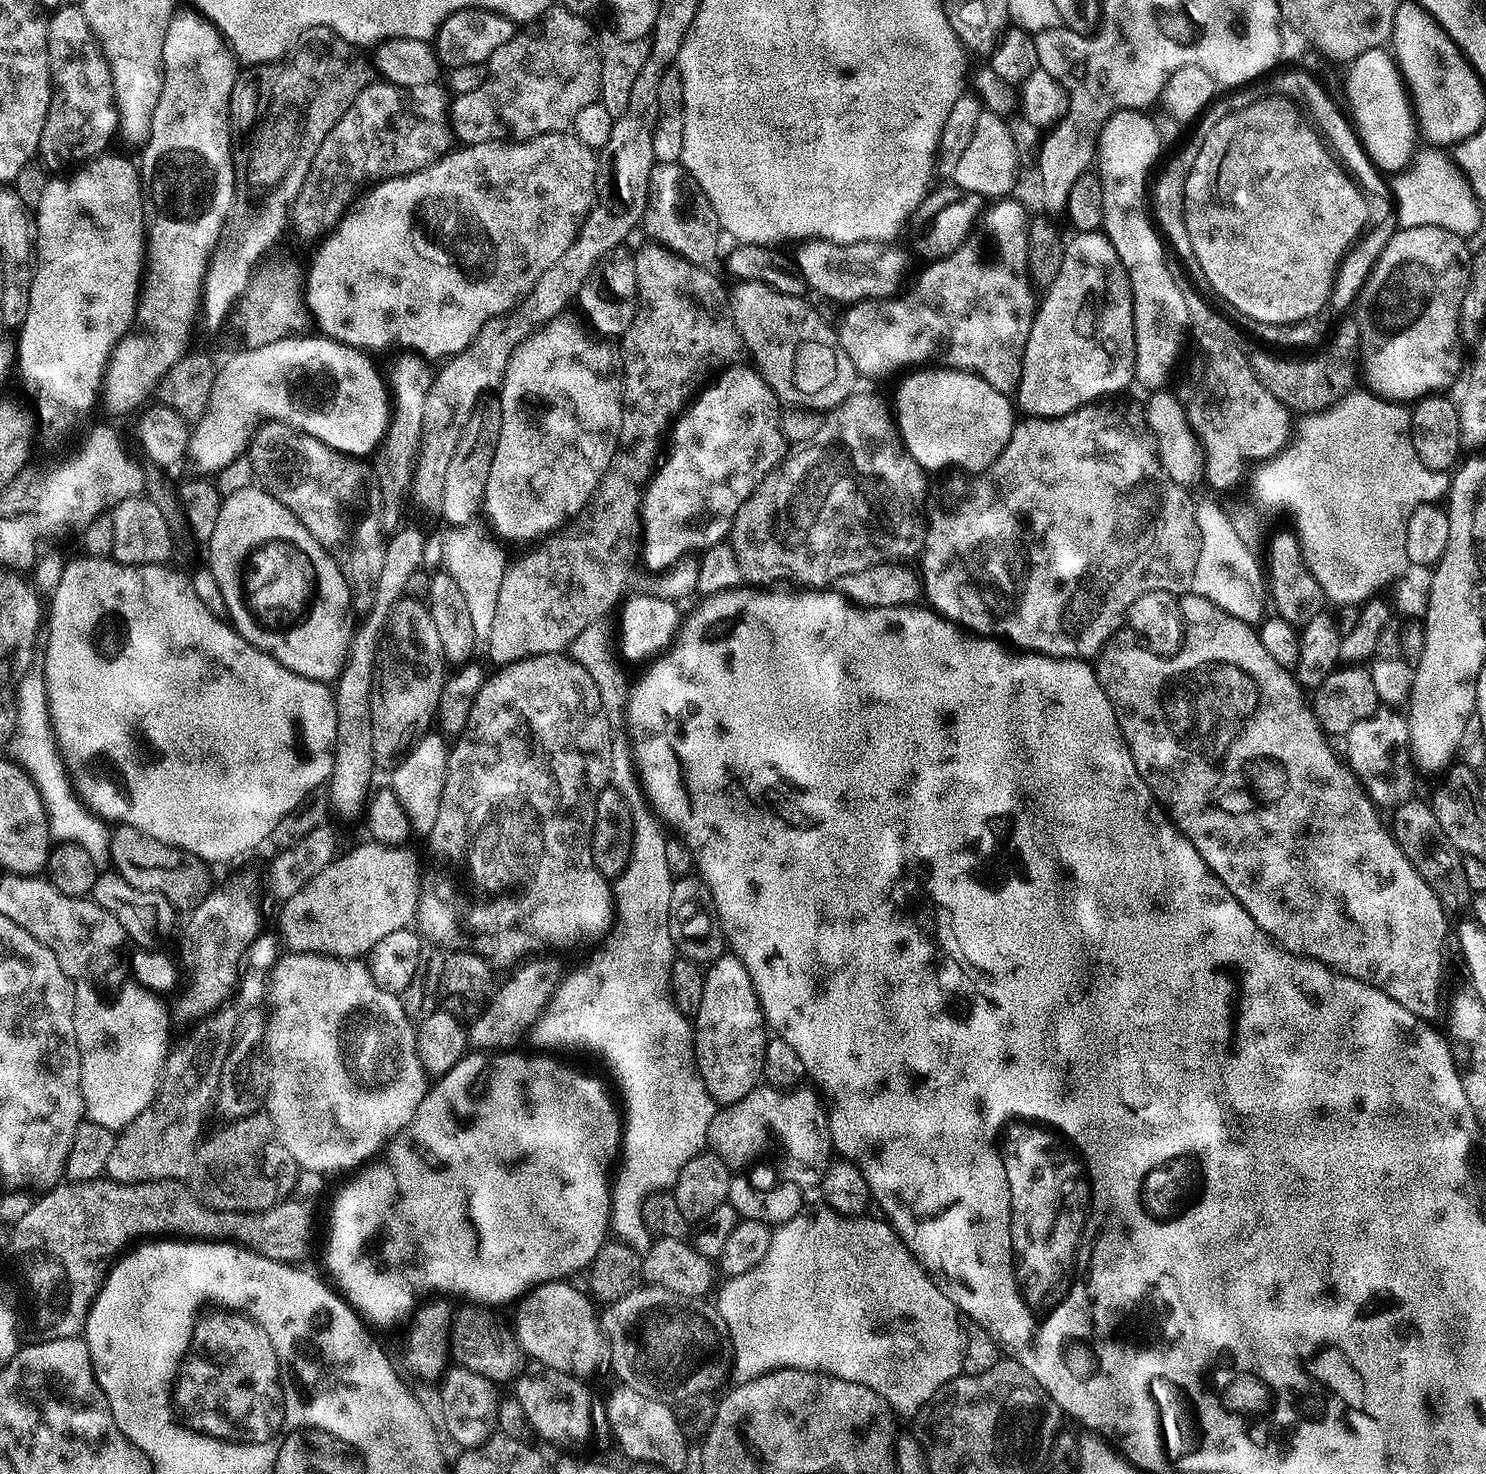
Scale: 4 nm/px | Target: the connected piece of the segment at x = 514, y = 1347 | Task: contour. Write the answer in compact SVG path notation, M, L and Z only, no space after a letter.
M464 1306L455 1313L452 1321L452 1343L450 1345L450 1356L453 1361L458 1362L459 1367L468 1368L484 1376L487 1380L499 1382L499 1380L515 1381L521 1375L526 1363L524 1351L516 1341L516 1333L511 1327L508 1328L500 1320L491 1316L491 1311L480 1306Z

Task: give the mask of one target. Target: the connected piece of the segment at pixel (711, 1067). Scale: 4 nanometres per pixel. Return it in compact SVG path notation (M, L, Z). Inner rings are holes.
M725 954L716 959L707 969L702 992L702 1006L694 1018L694 1056L704 1088L717 1105L723 1106L744 1100L753 1095L756 1083L761 1083L764 1071L764 1045L766 1043L764 1010L752 985L750 974L740 957Z

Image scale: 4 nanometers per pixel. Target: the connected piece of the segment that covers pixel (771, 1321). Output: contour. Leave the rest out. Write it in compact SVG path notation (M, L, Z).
M808 1210L779 1225L773 1231L776 1233L768 1244L764 1261L727 1279L730 1281L721 1290L716 1308L732 1340L735 1378L747 1382L780 1368L801 1368L825 1372L827 1376L858 1382L874 1390L888 1401L897 1417L927 1409L937 1399L936 1391L943 1384L951 1385L964 1367L961 1313L942 1294L887 1220L823 1211Z

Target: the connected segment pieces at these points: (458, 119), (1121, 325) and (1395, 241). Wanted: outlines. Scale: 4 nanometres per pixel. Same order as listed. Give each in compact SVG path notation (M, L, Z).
M553 6L539 17L535 22L529 23L527 26L521 27L514 38L510 38L510 42L506 42L506 46L498 46L498 50L494 50L494 54L488 59L486 65L486 75L482 86L478 86L478 90L474 90L465 96L456 96L450 104L450 127L457 141L463 142L465 145L472 146L483 144L485 142L504 142L511 138L513 141L530 140L533 136L545 136L551 132L567 133L570 128L570 121L578 118L578 110L582 110L582 106L590 106L597 103L600 95L600 62L602 59L601 49L596 49L596 36L592 33L592 28L587 24L585 17L578 12L571 12L569 8L563 6Z
M1103 231L1082 232L1073 237L1067 241L1058 278L1047 285L1048 293L1035 309L1024 347L1020 387L1014 393L1014 400L1028 418L1065 416L1076 408L1108 398L1104 396L1126 391L1136 380L1136 331L1127 271Z
M1418 226L1417 228L1400 228L1390 238L1388 244L1384 248L1380 259L1376 263L1376 267L1368 276L1364 287L1360 291L1358 299L1358 309L1360 308L1360 316L1358 315L1358 323L1360 326L1360 346L1359 351L1362 353L1362 380L1365 380L1367 387L1371 389L1375 395L1393 402L1419 402L1425 398L1431 397L1433 394L1443 393L1443 388L1448 388L1456 380L1456 375L1460 372L1460 348L1462 341L1459 332L1459 312L1460 304L1463 302L1466 285L1469 283L1469 273L1464 270L1460 263L1464 260L1464 244L1465 241L1461 237L1446 229L1438 226Z

